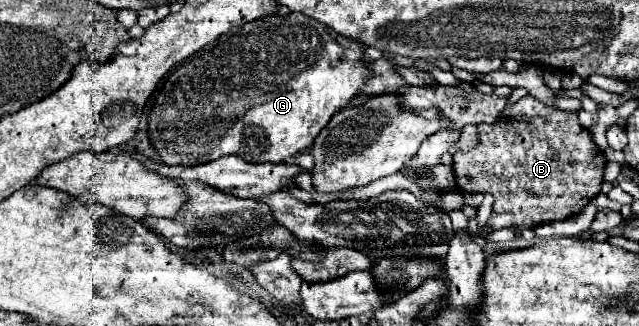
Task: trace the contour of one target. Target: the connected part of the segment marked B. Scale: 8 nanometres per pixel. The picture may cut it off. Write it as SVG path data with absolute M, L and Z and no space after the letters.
M527 95L509 107L509 119L513 123L493 123L479 125L479 145L473 151L461 153L457 151L453 157L455 181L459 191L463 193L491 193L495 202L489 227L499 229L531 229L541 223L563 221L571 215L577 215L579 209L591 203L595 195L601 191L605 155L595 145L591 133L579 125L575 111L561 111L557 107L547 107L535 97Z

